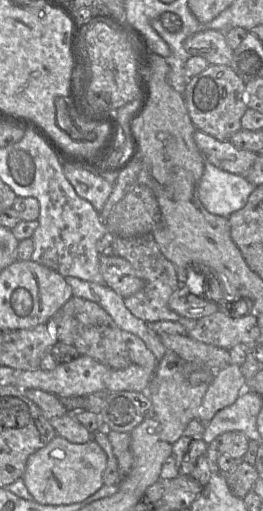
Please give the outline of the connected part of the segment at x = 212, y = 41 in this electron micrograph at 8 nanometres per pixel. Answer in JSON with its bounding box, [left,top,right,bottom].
[183,29,234,65]

